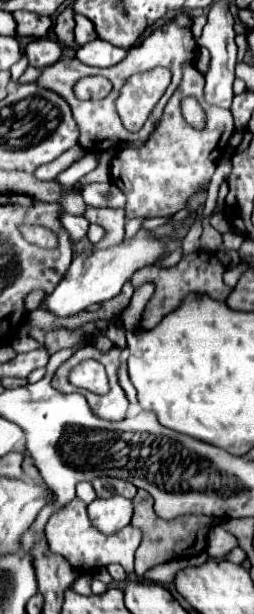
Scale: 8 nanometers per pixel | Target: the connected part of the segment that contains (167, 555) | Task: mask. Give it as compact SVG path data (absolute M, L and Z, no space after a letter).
M139 491L133 497L133 507L135 507L135 515L131 525L139 527L143 531L143 541L135 553L135 573L137 577L143 577L143 573L159 563L167 563L173 559L187 559L187 557L195 557L199 553L203 553L207 549L207 533L213 527L215 519L213 517L205 517L205 515L183 515L177 519L161 519L155 515L153 511L153 497L149 497L149 493Z

